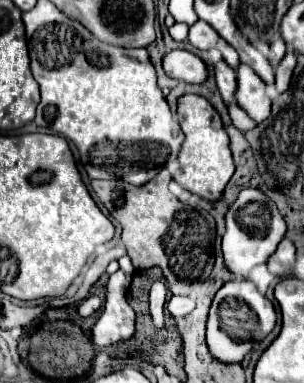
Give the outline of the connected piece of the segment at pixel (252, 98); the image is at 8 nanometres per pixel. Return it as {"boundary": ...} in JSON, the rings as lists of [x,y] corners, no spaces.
{"boundary":[[[239,65],[239,69],[237,69],[237,95],[235,97],[237,97],[237,105],[255,123],[261,123],[269,117],[271,99],[265,93],[265,83],[247,65]]]}

